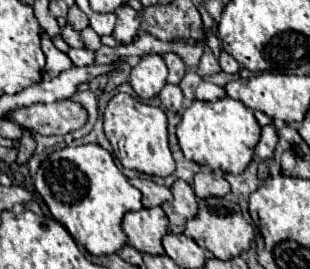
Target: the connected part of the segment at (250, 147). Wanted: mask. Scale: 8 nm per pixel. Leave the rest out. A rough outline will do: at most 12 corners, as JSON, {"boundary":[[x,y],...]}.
{"boundary":[[192,101],[176,135],[186,159],[238,175],[260,141],[252,109]]}

